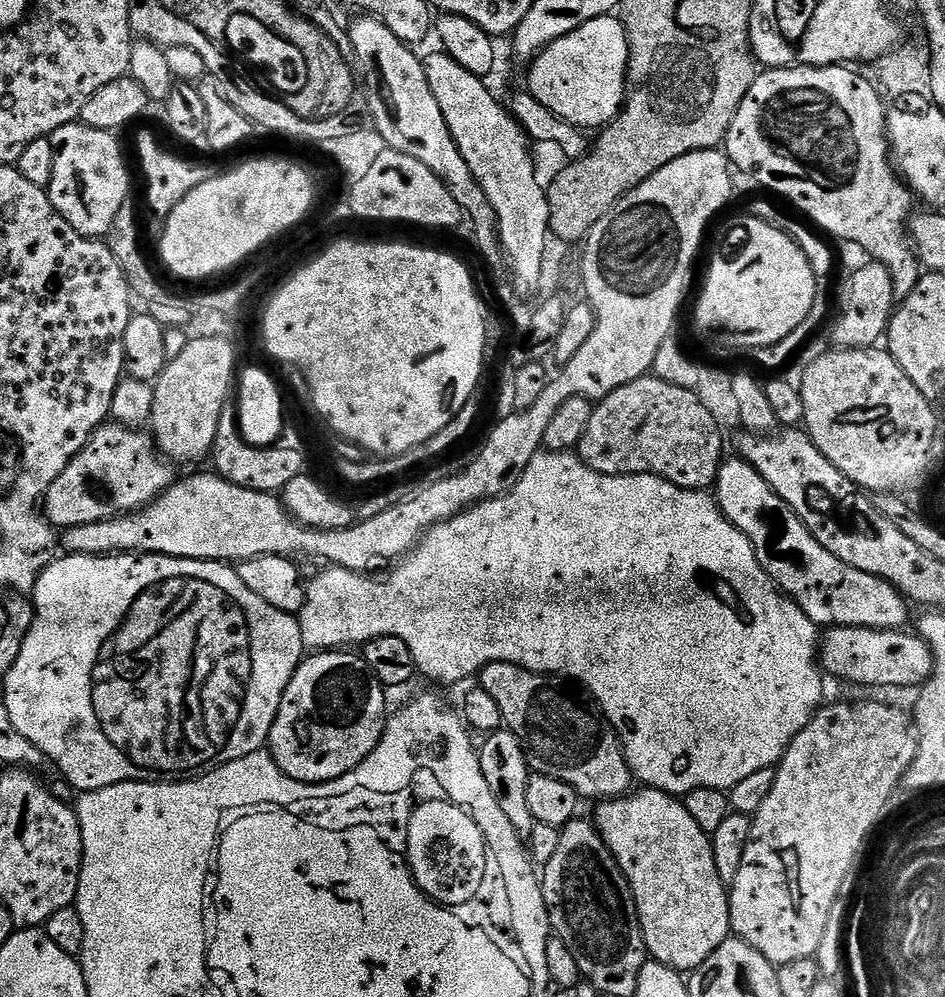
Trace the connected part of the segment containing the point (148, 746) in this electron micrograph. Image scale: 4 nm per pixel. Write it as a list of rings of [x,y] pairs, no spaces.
[[[71,554],[61,555],[53,560],[46,570],[38,578],[36,588],[30,593],[32,601],[32,625],[26,634],[26,642],[22,642],[22,650],[18,654],[18,662],[10,666],[10,670],[2,677],[4,692],[2,698],[6,702],[6,710],[10,714],[10,722],[14,722],[14,730],[22,734],[37,750],[44,755],[45,761],[50,762],[64,775],[64,780],[72,788],[77,788],[77,793],[93,792],[102,790],[106,786],[115,784],[124,784],[128,780],[151,780],[153,782],[175,782],[177,780],[194,780],[197,776],[203,776],[206,772],[211,772],[214,768],[220,768],[224,764],[234,762],[238,758],[246,758],[246,754],[254,754],[261,751],[267,745],[268,735],[274,726],[274,718],[278,714],[278,706],[282,702],[282,694],[286,694],[286,686],[290,686],[290,678],[294,678],[296,667],[300,665],[301,660],[305,659],[306,649],[302,642],[302,630],[300,621],[291,612],[274,610],[246,582],[242,582],[239,571],[231,563],[222,560],[187,560],[177,556],[161,556],[159,554],[113,554],[111,556],[73,556]]]

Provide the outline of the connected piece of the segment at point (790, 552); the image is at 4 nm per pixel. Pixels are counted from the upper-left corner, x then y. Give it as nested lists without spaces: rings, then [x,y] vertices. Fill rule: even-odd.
[[[739,458],[725,459],[716,476],[714,495],[726,519],[750,538],[754,554],[772,583],[795,600],[816,625],[882,630],[900,630],[907,625],[904,623],[908,620],[910,604],[894,585],[830,554],[796,517],[794,510],[770,490],[766,478],[754,466]]]

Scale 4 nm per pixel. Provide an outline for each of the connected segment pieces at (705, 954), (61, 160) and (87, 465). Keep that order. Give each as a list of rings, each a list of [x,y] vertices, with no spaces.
[[[644,786],[639,790],[597,803],[594,815],[596,831],[628,879],[632,897],[636,899],[636,913],[649,957],[659,964],[675,968],[681,974],[691,974],[729,939],[732,932],[729,889],[718,874],[718,866],[714,866],[714,850],[709,833],[704,832],[694,818],[690,818],[690,810],[686,810],[683,799],[657,788]]]
[[[79,122],[62,126],[50,137],[56,157],[54,178],[47,194],[54,210],[58,210],[58,214],[62,214],[62,218],[66,218],[66,222],[83,236],[107,237],[114,214],[129,203],[128,164],[116,138],[111,132]]]
[[[105,422],[97,432],[93,432],[84,449],[68,463],[66,470],[54,478],[42,501],[42,515],[53,528],[67,530],[108,520],[112,516],[122,516],[126,512],[137,512],[157,500],[174,483],[178,476],[174,469],[147,431],[130,428],[126,424]]]

